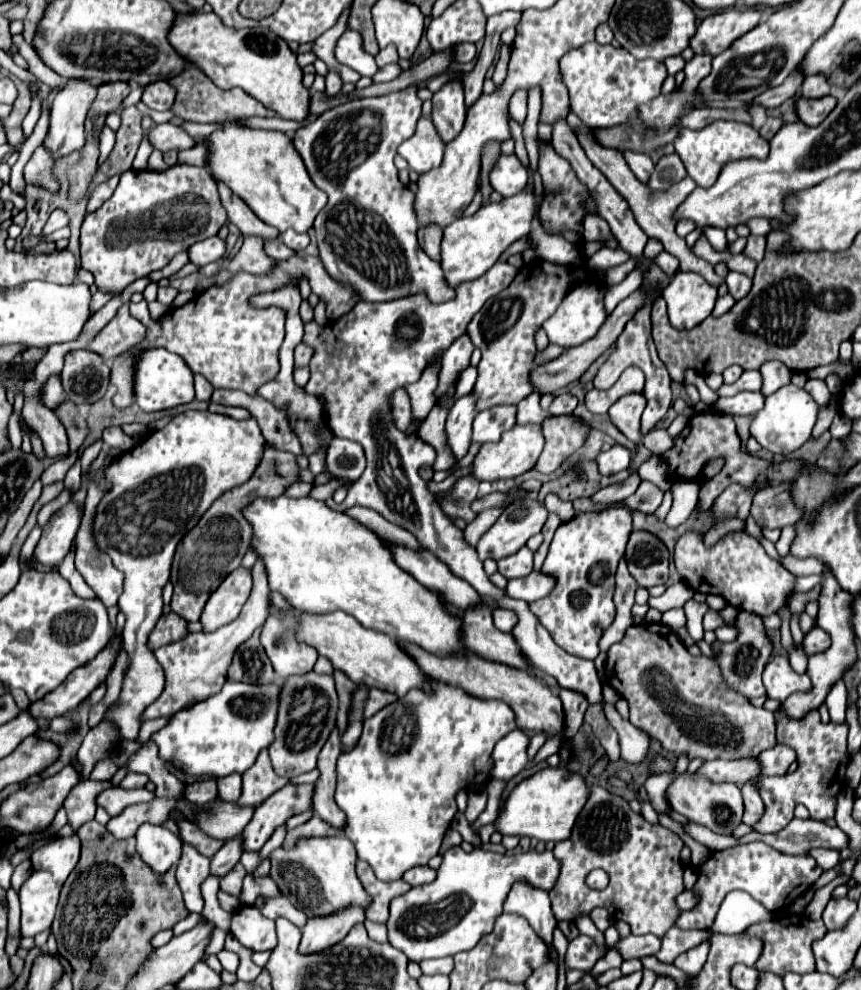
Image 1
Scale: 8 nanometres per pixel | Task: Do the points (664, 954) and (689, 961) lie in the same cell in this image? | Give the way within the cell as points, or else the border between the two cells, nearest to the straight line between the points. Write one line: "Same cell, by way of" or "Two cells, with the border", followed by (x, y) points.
Two cells, with the border (673, 963), (686, 950), (692, 949), (699, 945), (699, 943), (711, 938)

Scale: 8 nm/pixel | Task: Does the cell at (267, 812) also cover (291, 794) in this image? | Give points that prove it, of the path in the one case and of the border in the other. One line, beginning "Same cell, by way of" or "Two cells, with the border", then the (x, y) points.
Same cell, by way of (278, 802)

